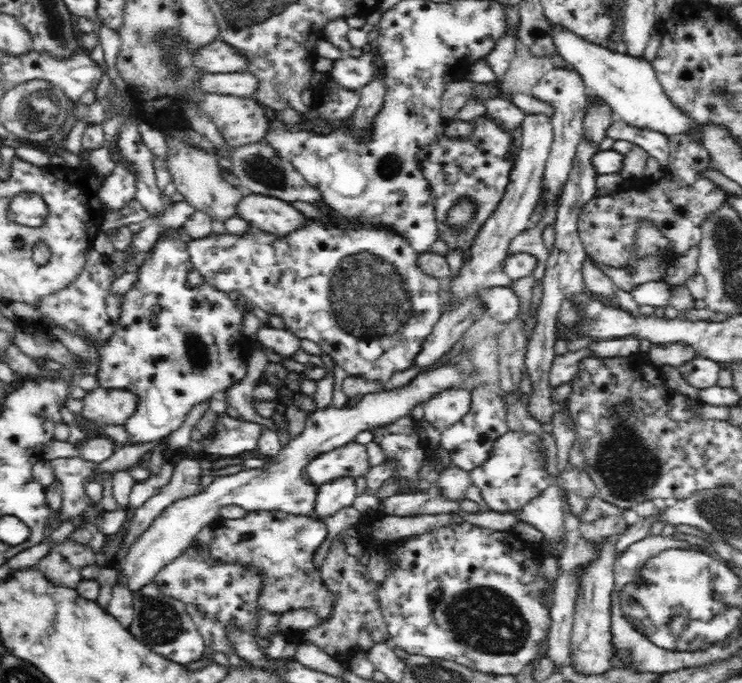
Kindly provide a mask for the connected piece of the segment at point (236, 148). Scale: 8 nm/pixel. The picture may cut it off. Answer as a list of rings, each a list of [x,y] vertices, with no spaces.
[[[264,138],[232,146],[230,150],[232,173],[240,180],[240,189],[254,194],[274,196],[284,202],[302,201],[309,204],[322,202],[320,192],[300,175],[291,162],[279,154],[279,150]]]

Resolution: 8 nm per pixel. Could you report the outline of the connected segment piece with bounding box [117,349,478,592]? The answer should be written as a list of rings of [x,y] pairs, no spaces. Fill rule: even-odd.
[[[464,349],[452,360],[442,362],[436,368],[426,372],[418,372],[408,384],[392,390],[380,389],[367,392],[350,407],[336,408],[328,405],[317,408],[306,417],[304,429],[298,436],[293,436],[280,453],[271,462],[258,469],[245,469],[236,474],[216,476],[207,488],[198,493],[182,497],[166,505],[152,524],[130,546],[130,552],[122,558],[122,564],[117,570],[124,571],[126,583],[134,592],[143,584],[154,580],[155,574],[185,550],[193,547],[194,537],[206,524],[220,516],[224,506],[241,506],[247,511],[284,511],[298,516],[311,516],[316,496],[316,484],[306,483],[302,477],[302,470],[312,457],[318,453],[328,452],[338,446],[352,442],[355,436],[363,430],[376,430],[410,416],[410,412],[428,402],[430,398],[444,392],[456,389],[464,384],[470,376],[478,374],[478,367],[474,363],[474,351]]]

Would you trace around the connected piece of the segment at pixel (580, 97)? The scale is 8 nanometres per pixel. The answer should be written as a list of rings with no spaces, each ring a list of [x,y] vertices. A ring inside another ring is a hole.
[[[550,68],[540,78],[539,82],[531,88],[531,95],[536,100],[548,102],[552,106],[552,114],[549,119],[553,130],[553,141],[544,172],[544,194],[547,200],[547,207],[554,203],[563,193],[564,185],[568,180],[568,174],[574,166],[577,142],[583,132],[583,118],[588,108],[588,89],[586,88],[581,75],[573,68]]]

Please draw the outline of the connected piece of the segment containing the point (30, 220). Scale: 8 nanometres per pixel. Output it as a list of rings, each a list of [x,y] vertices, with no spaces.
[[[24,192],[11,200],[8,217],[18,225],[38,228],[45,223],[47,210],[44,200],[38,194]]]

